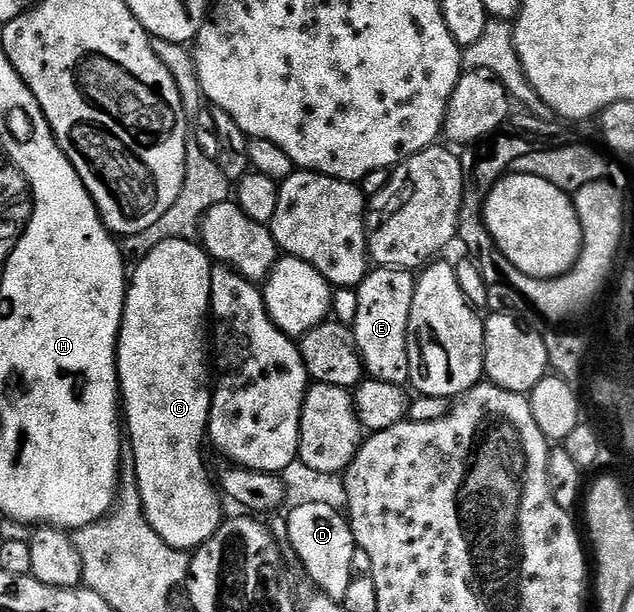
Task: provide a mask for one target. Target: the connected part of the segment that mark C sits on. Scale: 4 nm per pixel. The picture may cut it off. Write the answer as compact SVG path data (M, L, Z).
M166 240L160 242L152 251L146 255L143 255L141 259L137 262L138 269L133 269L132 275L128 280L128 287L126 290L126 305L122 311L122 329L118 331L118 387L120 389L120 404L124 409L124 428L130 431L130 444L128 440L128 448L134 451L134 457L132 457L132 463L134 469L136 470L136 478L138 479L138 493L142 499L142 511L146 514L146 521L152 526L152 530L156 530L156 534L160 534L160 538L164 538L164 542L168 542L168 546L173 548L181 548L183 550L196 550L204 542L208 542L208 538L212 538L212 534L216 534L216 530L221 526L224 513L222 513L223 501L220 499L219 489L216 487L215 481L206 473L206 464L202 461L202 440L207 439L208 429L210 426L210 397L212 395L212 368L208 363L208 317L211 315L210 311L210 274L212 271L212 261L209 256L206 255L205 248L202 247L201 243L195 242L193 240Z

